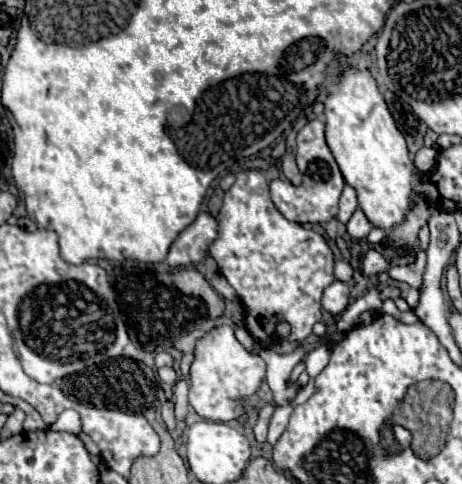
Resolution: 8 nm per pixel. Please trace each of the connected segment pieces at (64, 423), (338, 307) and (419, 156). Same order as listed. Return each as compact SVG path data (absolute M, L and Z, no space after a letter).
M65 410L59 414L59 418L49 426L51 430L61 430L69 434L79 434L81 432L81 420L75 410Z
M335 280L333 284L329 284L323 292L323 300L321 300L323 308L333 314L333 316L339 316L347 304L349 304L349 286L345 282L339 282Z
M423 147L415 155L414 165L419 173L428 174L436 166L439 151L435 147Z

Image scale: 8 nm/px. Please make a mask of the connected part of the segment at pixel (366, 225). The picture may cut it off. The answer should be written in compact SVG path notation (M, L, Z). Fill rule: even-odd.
M357 208L351 216L351 220L347 222L347 232L353 236L353 238L365 238L371 230L371 222L365 218L365 214Z

